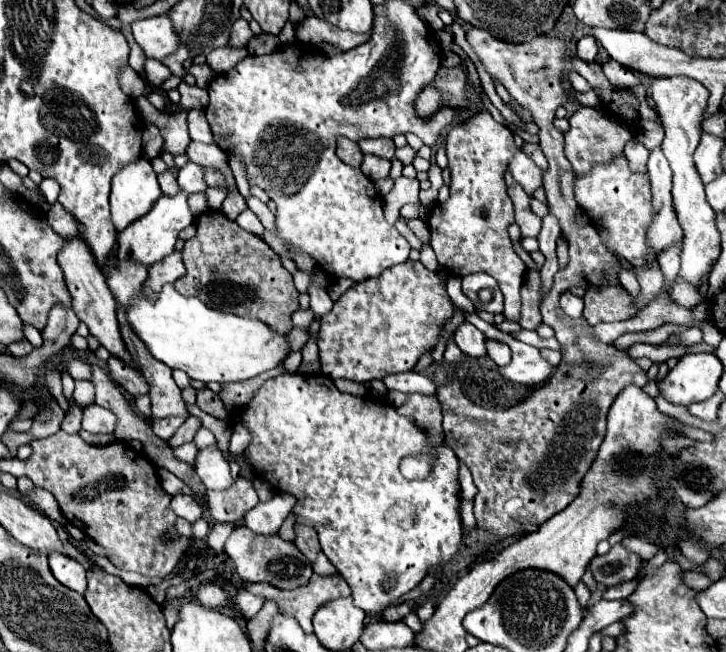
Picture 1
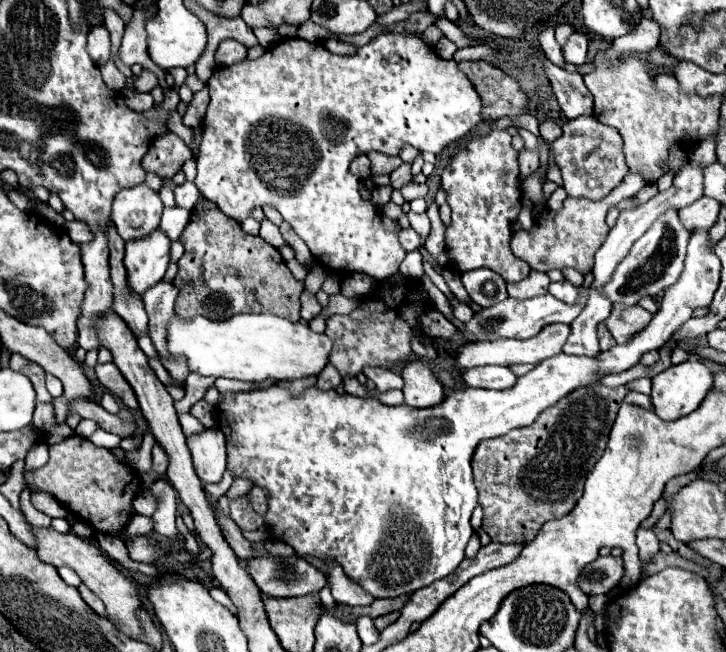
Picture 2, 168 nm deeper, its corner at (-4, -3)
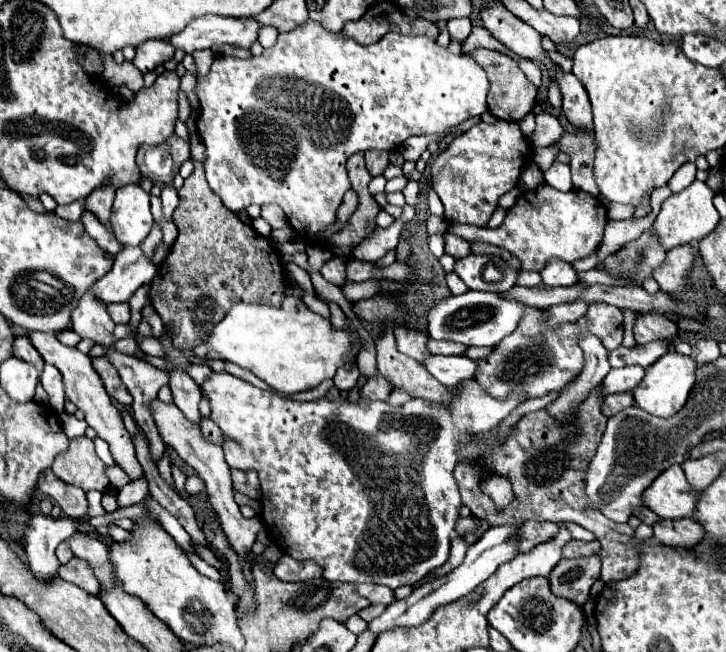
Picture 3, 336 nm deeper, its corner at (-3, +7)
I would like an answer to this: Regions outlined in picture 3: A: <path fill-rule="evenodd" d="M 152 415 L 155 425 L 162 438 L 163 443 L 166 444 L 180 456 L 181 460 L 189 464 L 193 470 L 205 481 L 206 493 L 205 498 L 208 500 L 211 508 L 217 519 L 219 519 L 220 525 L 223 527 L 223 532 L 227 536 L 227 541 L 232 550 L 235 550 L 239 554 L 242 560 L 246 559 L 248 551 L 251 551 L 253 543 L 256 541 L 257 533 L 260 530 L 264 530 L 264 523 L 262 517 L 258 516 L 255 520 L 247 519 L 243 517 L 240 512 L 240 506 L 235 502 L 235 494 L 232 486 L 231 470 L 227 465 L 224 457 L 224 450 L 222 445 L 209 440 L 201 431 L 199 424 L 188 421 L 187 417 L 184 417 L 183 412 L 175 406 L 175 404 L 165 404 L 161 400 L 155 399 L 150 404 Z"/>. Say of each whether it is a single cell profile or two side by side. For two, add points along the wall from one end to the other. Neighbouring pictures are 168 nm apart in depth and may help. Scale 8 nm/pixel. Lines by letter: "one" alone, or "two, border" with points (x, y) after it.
A: one

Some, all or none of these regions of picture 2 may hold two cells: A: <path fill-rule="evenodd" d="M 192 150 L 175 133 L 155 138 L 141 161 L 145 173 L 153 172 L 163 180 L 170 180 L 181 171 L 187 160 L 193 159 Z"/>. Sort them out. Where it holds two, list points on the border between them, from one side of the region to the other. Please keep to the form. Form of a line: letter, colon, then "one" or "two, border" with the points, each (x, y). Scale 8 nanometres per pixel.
A: one

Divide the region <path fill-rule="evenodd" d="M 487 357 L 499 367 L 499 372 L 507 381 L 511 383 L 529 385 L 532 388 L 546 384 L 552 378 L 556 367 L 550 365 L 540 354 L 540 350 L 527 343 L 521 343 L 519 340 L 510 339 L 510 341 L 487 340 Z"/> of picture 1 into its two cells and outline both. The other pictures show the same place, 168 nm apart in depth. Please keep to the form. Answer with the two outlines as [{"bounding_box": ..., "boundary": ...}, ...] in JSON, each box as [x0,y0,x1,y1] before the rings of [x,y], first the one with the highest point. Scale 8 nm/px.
[{"bounding_box":[499,339,556,388],"boundary":[[[510,339],[508,344],[511,361],[499,368],[499,372],[507,381],[534,388],[546,384],[552,378],[556,367],[542,357],[541,349],[513,339]]]},{"bounding_box":[487,340,511,367],"boundary":[[[487,340],[487,357],[495,363],[495,366],[504,367],[511,361],[511,351],[508,341]]]}]

